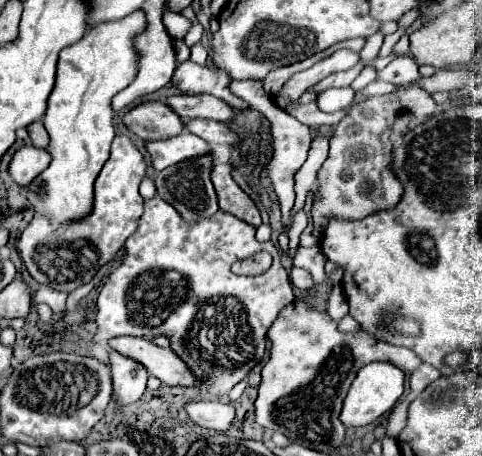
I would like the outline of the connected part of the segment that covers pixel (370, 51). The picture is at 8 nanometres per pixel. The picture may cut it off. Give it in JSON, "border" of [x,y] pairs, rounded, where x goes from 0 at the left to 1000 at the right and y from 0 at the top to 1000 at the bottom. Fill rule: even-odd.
{"border":[[[782,68],[778,77],[770,77],[770,81],[761,81],[761,86],[757,86],[757,103],[745,112],[747,127],[753,129],[753,134],[770,134],[774,125],[782,125],[795,90],[797,79],[790,77],[788,68]]]}

